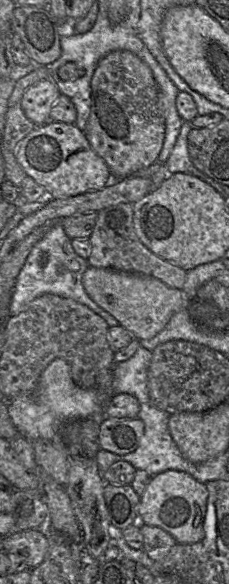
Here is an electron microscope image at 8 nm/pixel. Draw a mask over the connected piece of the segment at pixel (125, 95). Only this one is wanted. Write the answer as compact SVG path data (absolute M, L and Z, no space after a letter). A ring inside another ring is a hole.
M115 50L98 62L91 79L90 114L84 134L116 178L127 178L157 161L165 136L161 95L151 69L134 53Z

